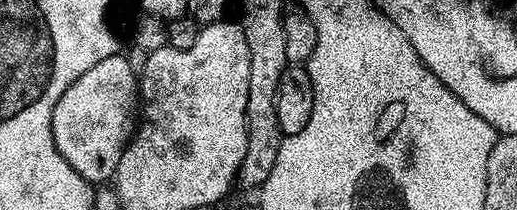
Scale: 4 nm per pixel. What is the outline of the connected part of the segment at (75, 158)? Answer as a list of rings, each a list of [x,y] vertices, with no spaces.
[[[124,55],[104,57],[100,65],[92,65],[88,73],[76,77],[76,81],[64,89],[64,97],[60,97],[60,101],[56,101],[56,109],[52,109],[52,137],[60,157],[64,157],[64,161],[68,161],[68,165],[72,165],[72,169],[76,169],[76,173],[92,185],[113,180],[120,157],[136,130],[136,116],[140,111],[140,79],[136,67]]]

